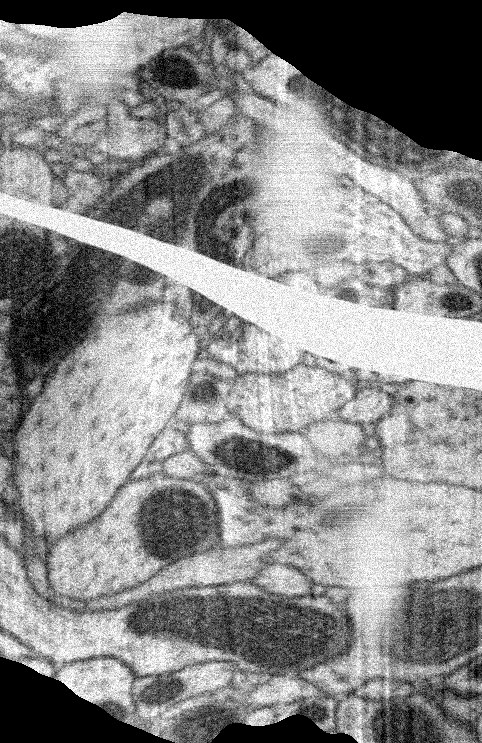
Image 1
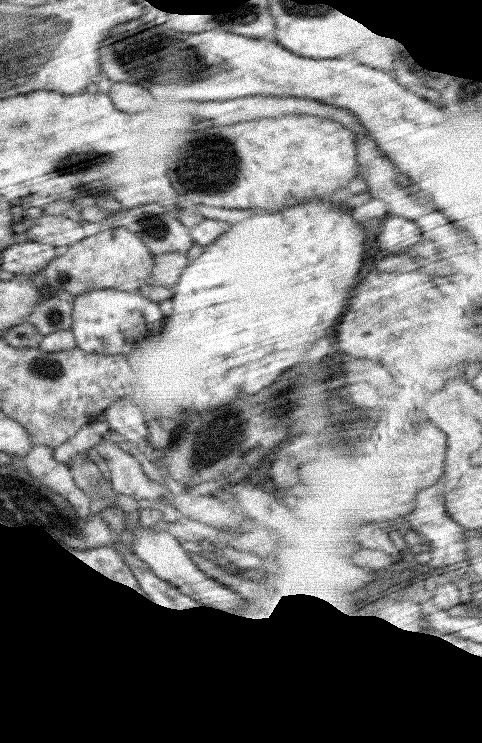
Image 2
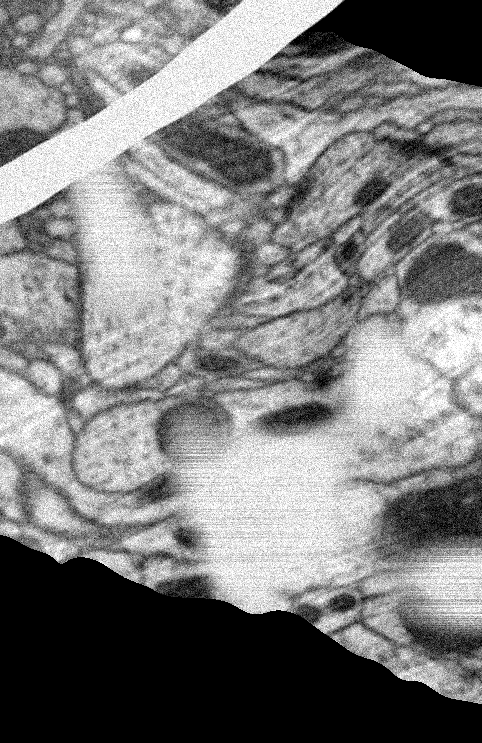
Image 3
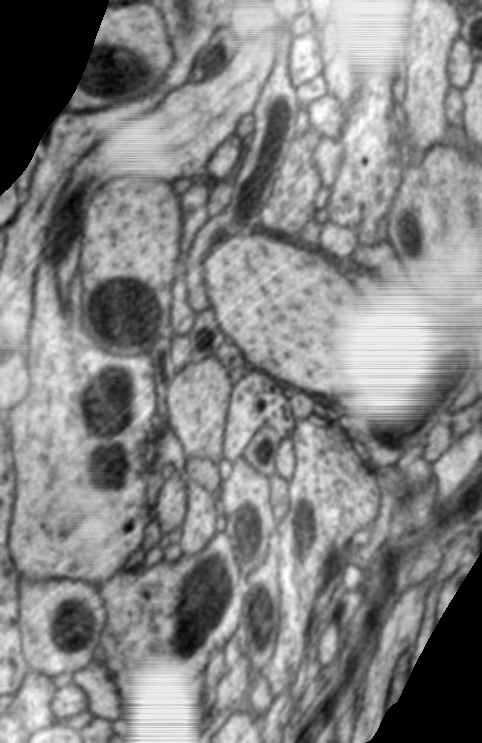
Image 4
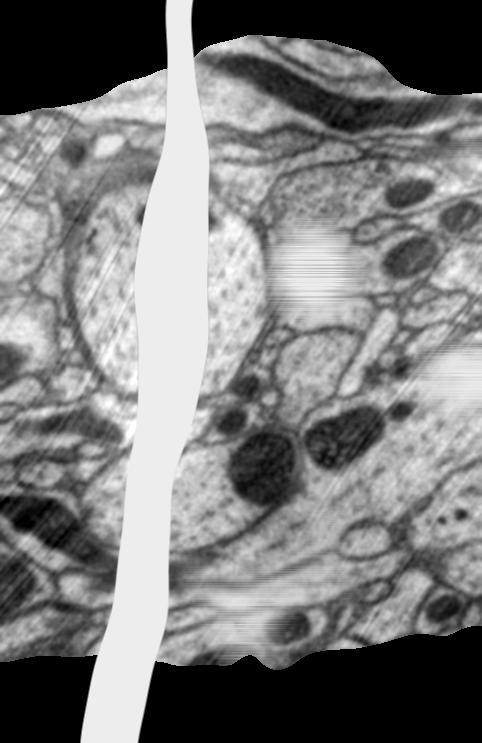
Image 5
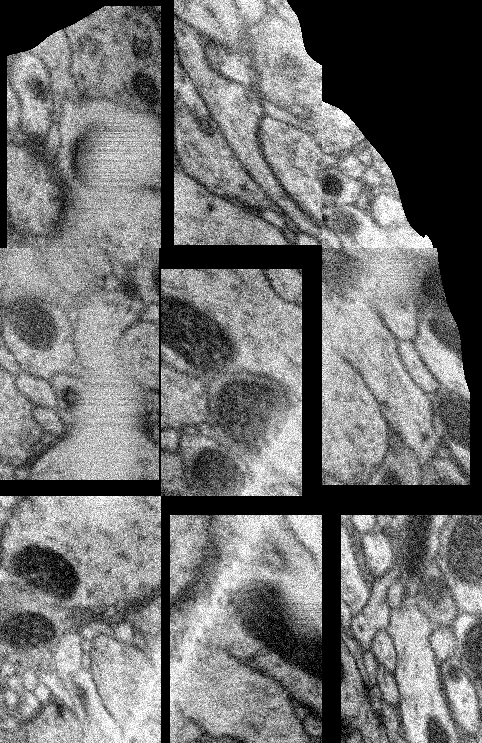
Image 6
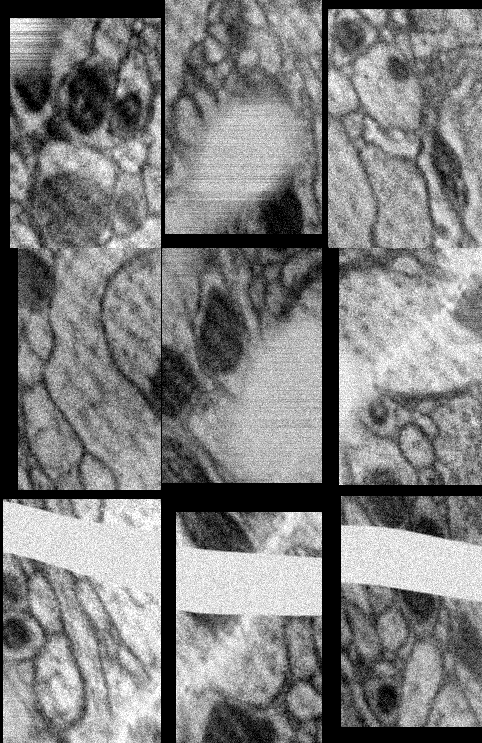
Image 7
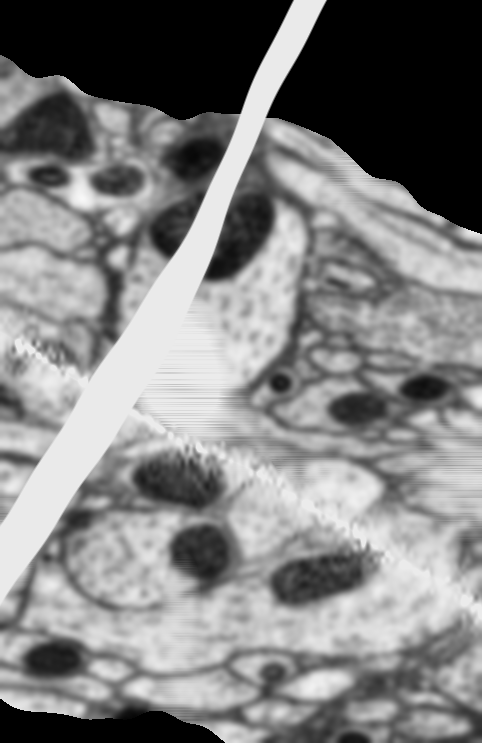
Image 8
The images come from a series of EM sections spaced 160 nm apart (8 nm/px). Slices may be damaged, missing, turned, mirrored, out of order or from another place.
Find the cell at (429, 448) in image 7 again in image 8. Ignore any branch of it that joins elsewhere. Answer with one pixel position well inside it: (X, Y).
(337, 361)

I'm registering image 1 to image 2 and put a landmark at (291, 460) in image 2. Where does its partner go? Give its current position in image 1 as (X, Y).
(92, 201)

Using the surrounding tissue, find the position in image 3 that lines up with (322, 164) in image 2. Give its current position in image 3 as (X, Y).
(105, 455)

